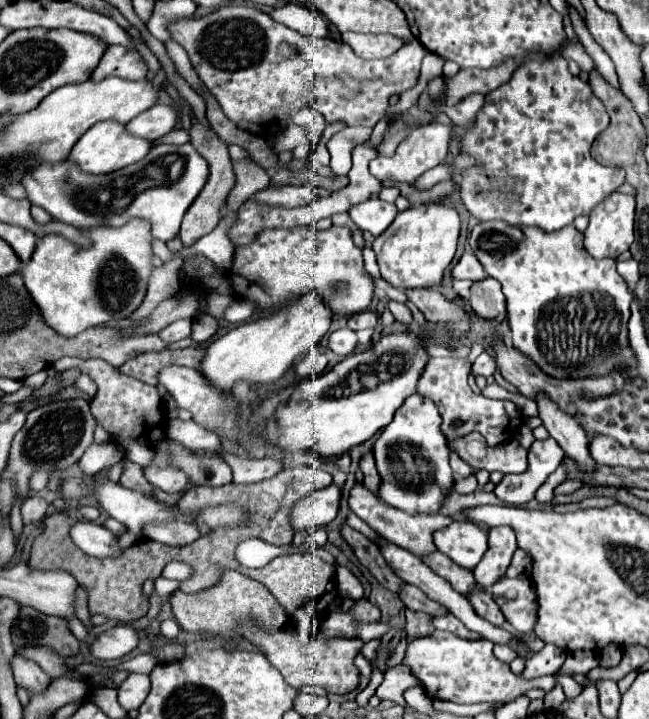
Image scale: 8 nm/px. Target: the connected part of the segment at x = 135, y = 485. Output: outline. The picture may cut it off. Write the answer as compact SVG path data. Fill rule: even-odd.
M125 459L125 467L123 467L123 473L121 473L121 483L127 485L129 489L139 489L141 493L151 493L153 495L153 487L143 477L143 469L137 463L131 463L129 459Z

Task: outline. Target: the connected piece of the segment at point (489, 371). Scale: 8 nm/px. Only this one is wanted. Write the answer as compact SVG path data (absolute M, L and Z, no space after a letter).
M481 353L473 363L473 377L491 377L495 373L495 359L489 353Z

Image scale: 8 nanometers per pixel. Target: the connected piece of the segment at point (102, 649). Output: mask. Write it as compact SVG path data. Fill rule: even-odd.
M119 623L109 631L101 633L93 641L91 653L95 659L101 659L101 661L121 659L127 653L131 653L137 647L137 643L139 643L139 631L131 623Z

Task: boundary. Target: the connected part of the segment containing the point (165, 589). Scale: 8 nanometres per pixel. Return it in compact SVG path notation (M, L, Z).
M157 579L155 581L155 591L159 595L171 595L173 591L176 591L179 588L179 583L177 581L167 581L167 579Z

